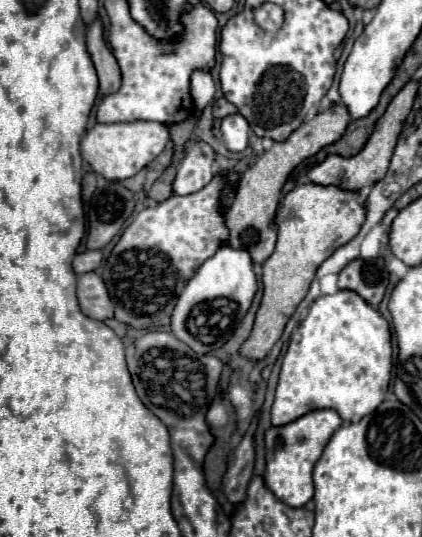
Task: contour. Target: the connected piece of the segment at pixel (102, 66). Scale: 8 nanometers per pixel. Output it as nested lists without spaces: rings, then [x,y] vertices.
[[[99,16],[89,24],[87,48],[89,48],[89,54],[97,68],[99,92],[103,96],[117,92],[121,86],[121,70],[119,70],[119,64],[117,64],[113,52],[109,50],[107,42],[103,38],[103,22],[99,20]]]

